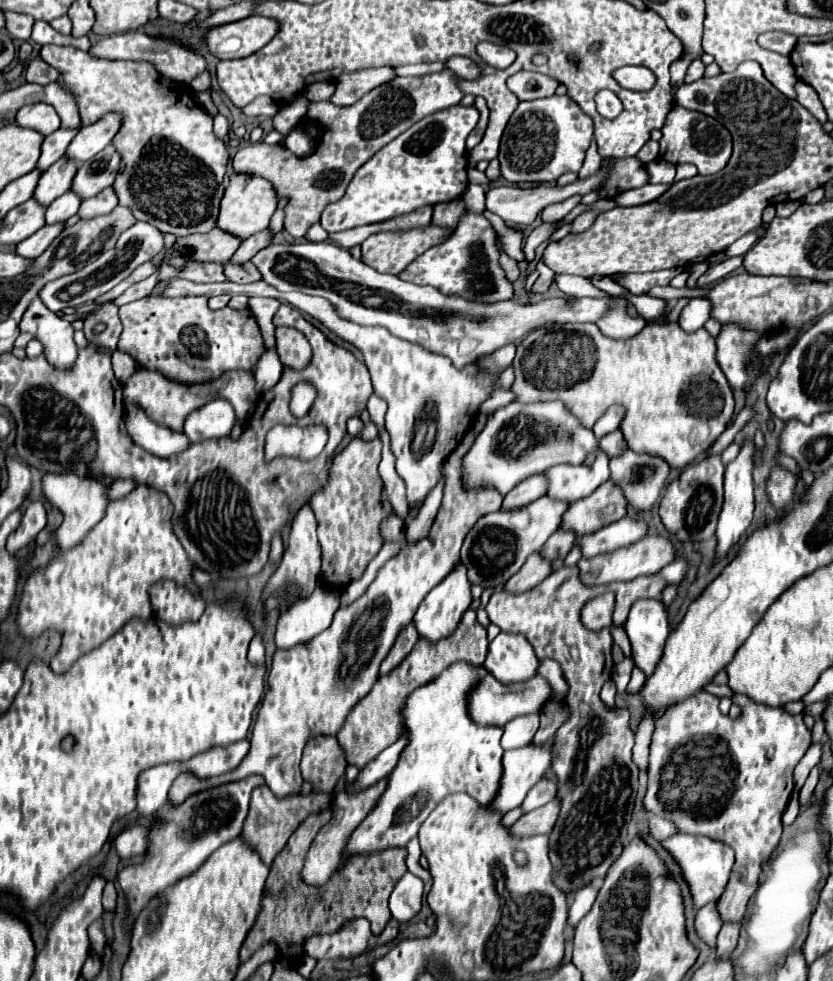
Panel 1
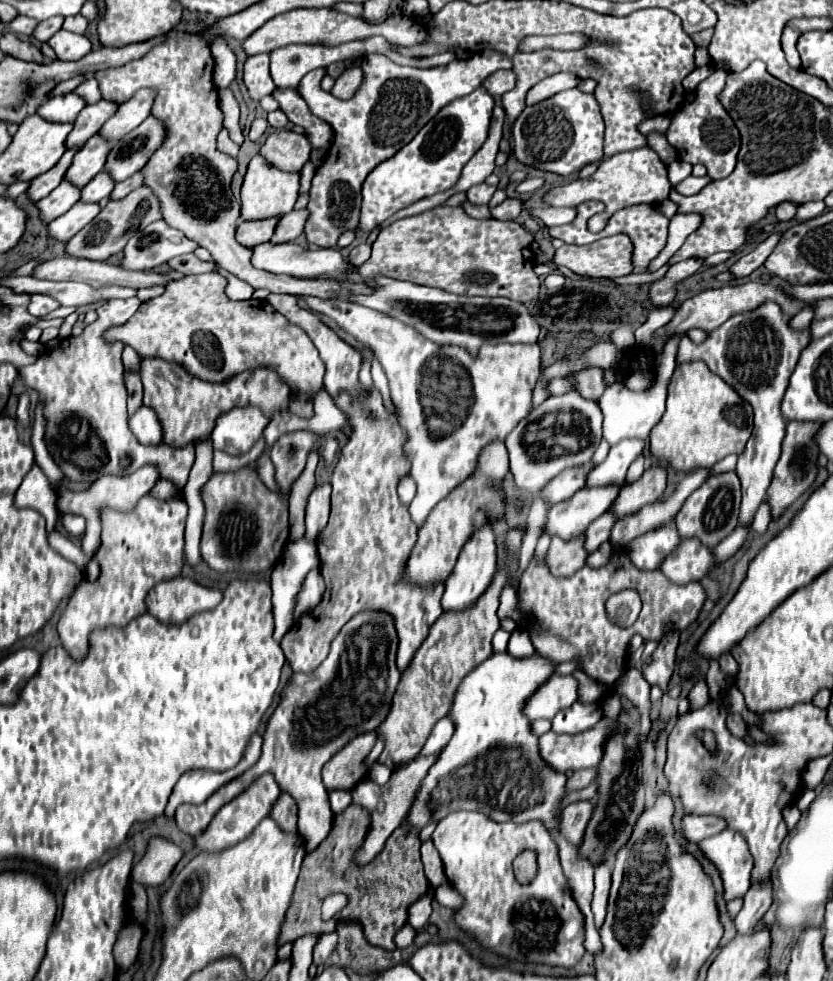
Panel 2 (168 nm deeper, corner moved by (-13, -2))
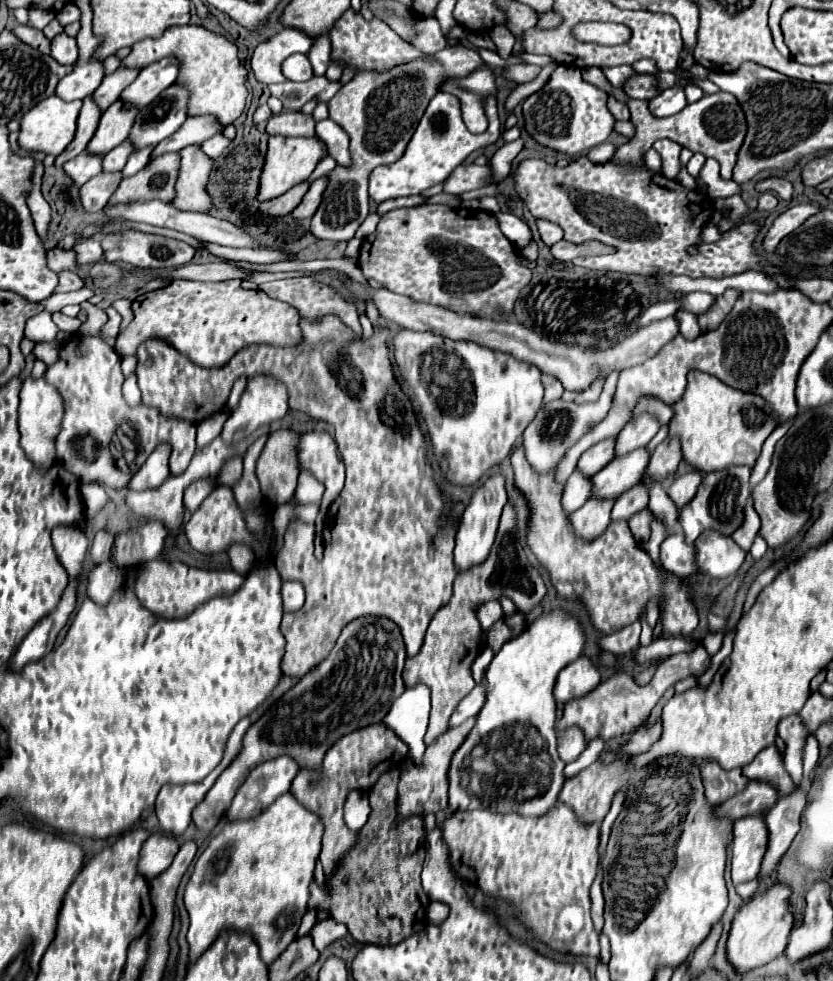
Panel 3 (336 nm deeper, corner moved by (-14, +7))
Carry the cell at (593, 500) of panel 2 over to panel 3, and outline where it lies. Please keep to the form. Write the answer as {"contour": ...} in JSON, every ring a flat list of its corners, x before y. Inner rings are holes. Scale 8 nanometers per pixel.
{"contour":[[633,450,625,456,617,456,603,470,593,476,593,498,617,498,623,490,629,490,647,472,649,450]]}

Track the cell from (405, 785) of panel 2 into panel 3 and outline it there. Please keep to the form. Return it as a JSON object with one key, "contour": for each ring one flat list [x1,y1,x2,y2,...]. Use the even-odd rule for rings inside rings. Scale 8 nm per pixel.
{"contour":[[469,718,467,724,449,728,447,732,443,732,435,742,431,742,425,750,425,762,423,766,415,766,411,760,407,760,401,766,401,780,399,780,399,816,411,816,411,814,435,814,439,810,447,808,447,772,451,766,451,758,455,754,455,750,463,744,463,740,467,738,467,734,473,730,475,726,475,718]]}

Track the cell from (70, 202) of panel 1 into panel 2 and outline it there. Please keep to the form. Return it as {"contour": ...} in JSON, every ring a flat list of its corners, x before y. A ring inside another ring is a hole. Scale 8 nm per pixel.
{"contour":[[100,171,86,187,82,187,80,201,82,203,100,203,102,199,106,199,110,195,112,189,114,189,114,181,108,177,108,173]]}

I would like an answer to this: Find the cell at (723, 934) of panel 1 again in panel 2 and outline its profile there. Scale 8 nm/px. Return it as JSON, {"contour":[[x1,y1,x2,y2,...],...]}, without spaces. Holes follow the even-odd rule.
{"contour":[[752,885,744,895,744,905,734,919,734,927,740,935,746,935,754,929,754,925,764,917,768,907,772,905,772,885]]}

